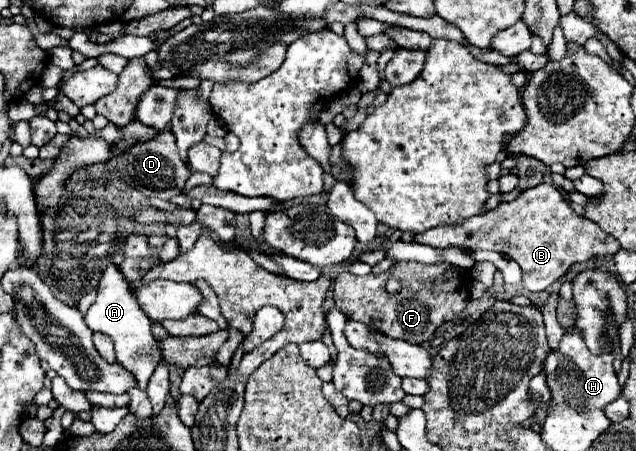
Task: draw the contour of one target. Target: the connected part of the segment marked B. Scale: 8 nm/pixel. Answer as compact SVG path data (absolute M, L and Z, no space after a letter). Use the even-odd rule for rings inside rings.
M548 183L526 189L518 199L500 203L496 209L486 211L464 225L440 225L440 229L428 229L414 237L416 243L430 247L460 247L470 251L496 251L504 257L514 259L524 273L524 287L530 291L548 291L550 285L574 265L584 263L592 257L606 257L620 251L618 241L604 233L590 219L576 215L562 193Z

